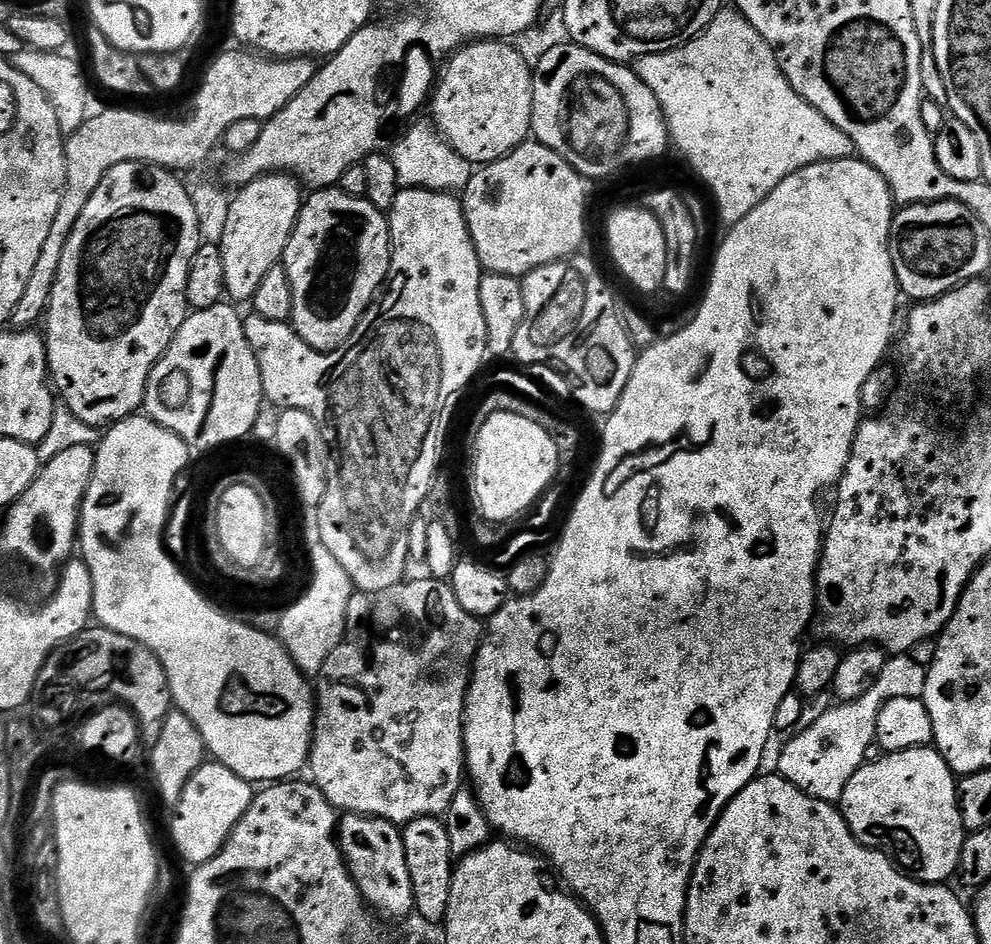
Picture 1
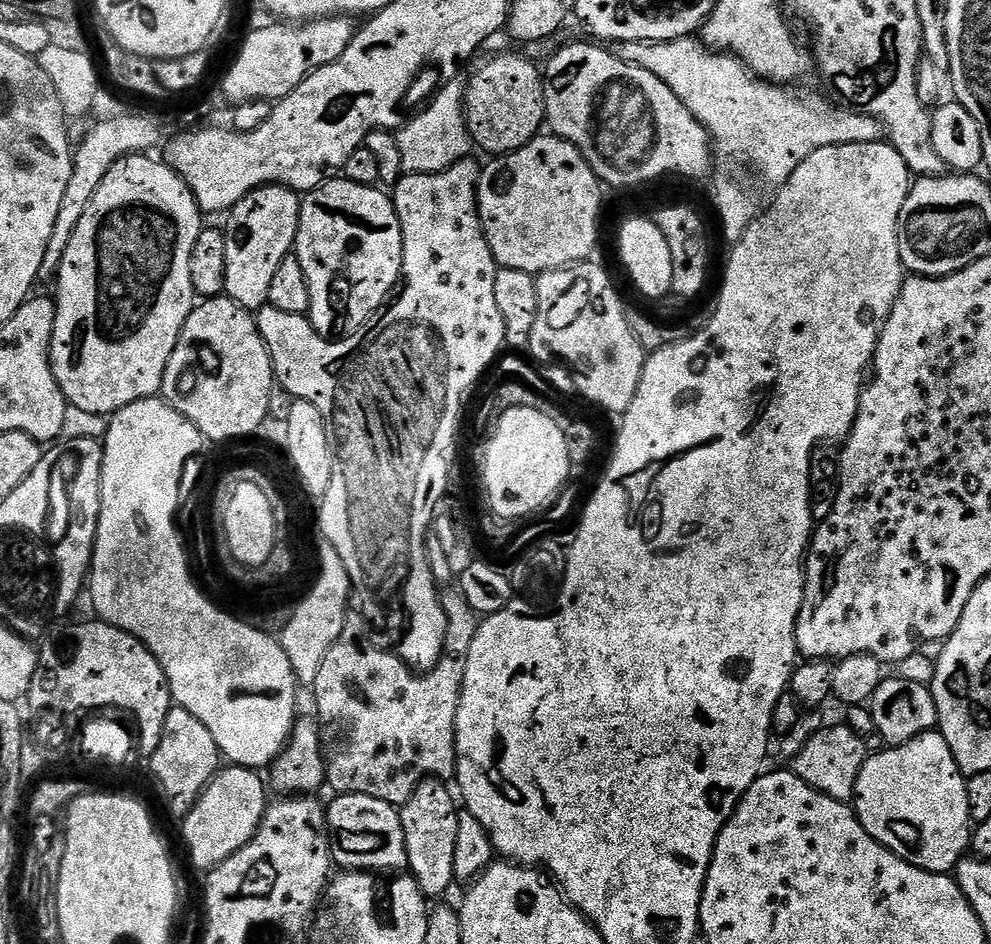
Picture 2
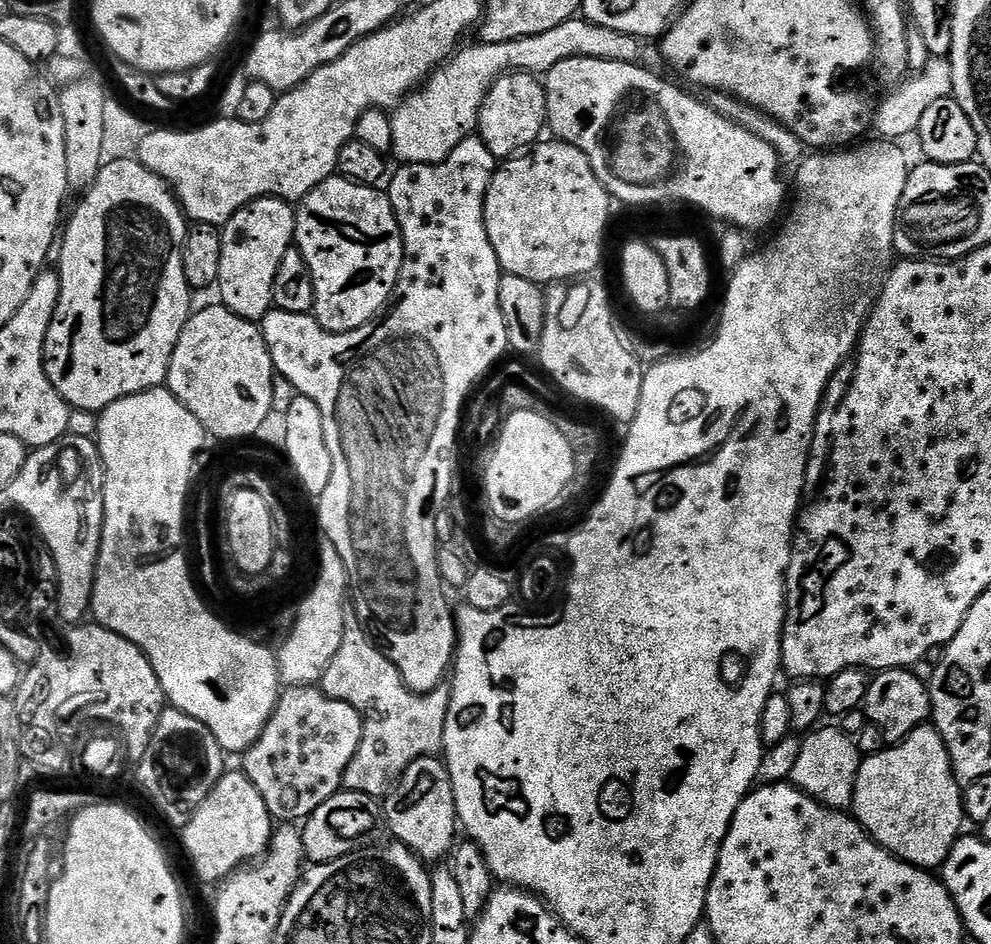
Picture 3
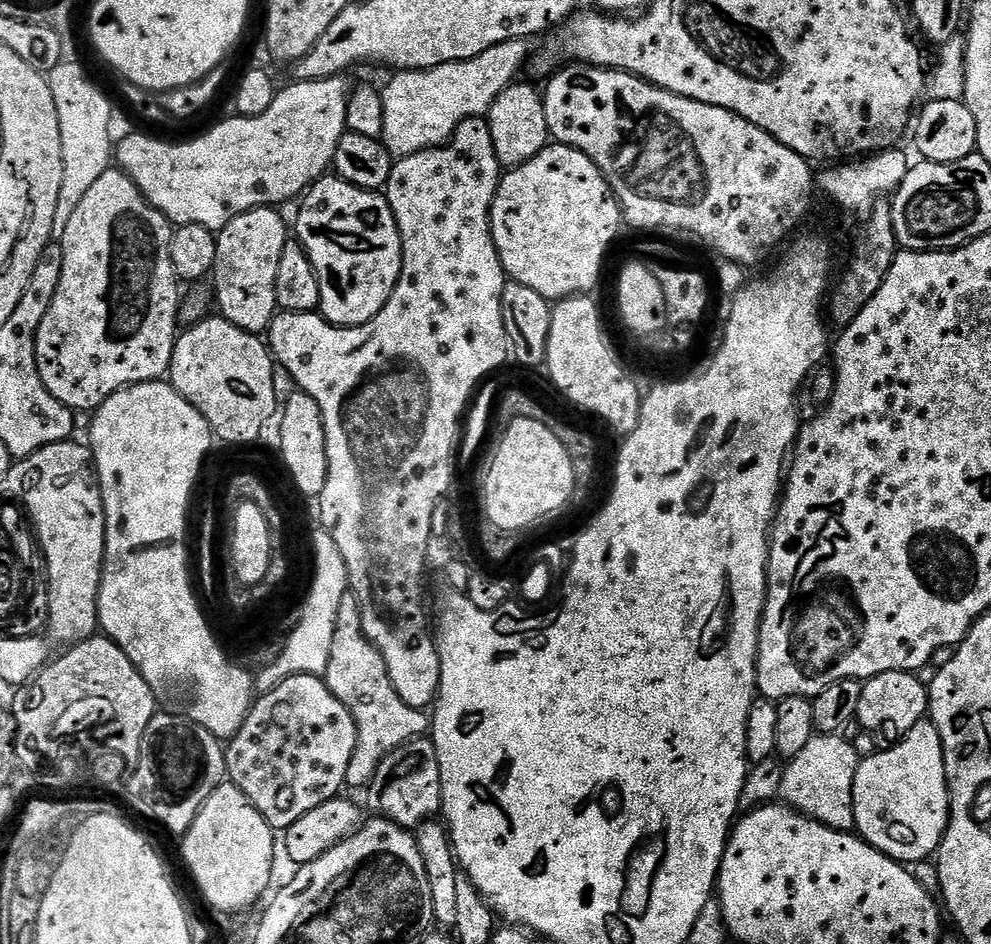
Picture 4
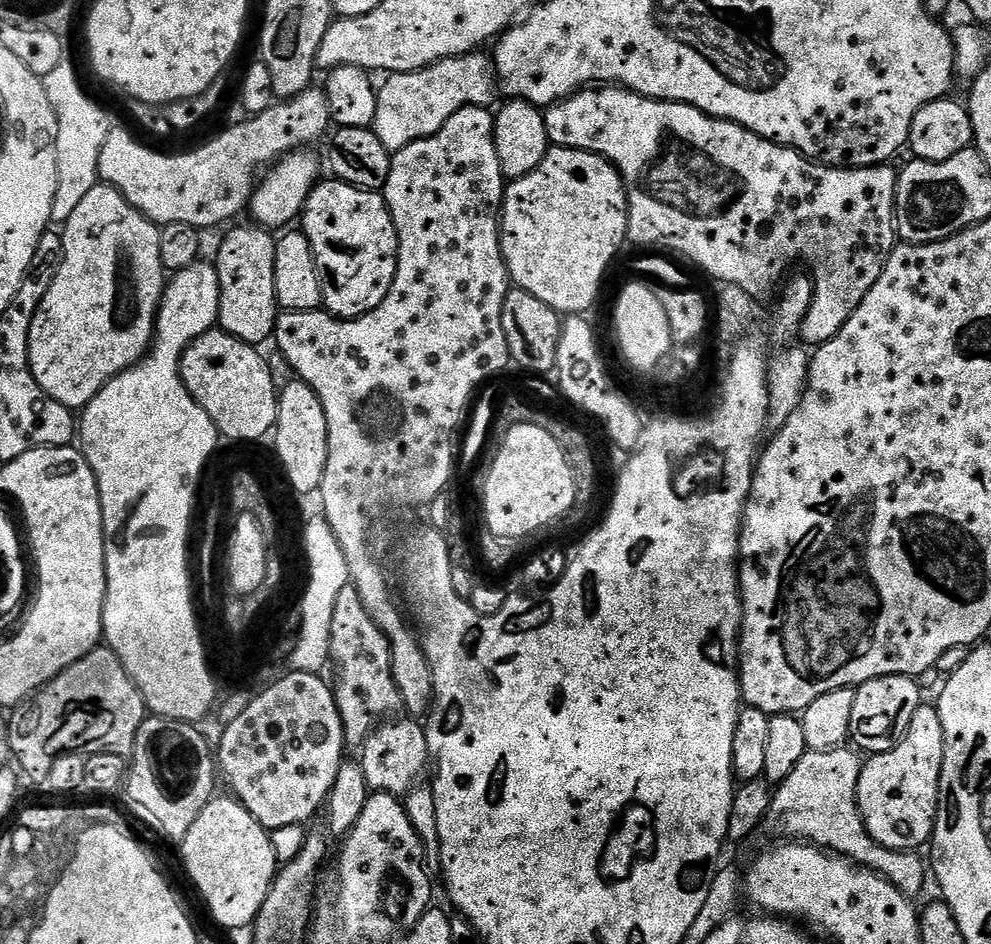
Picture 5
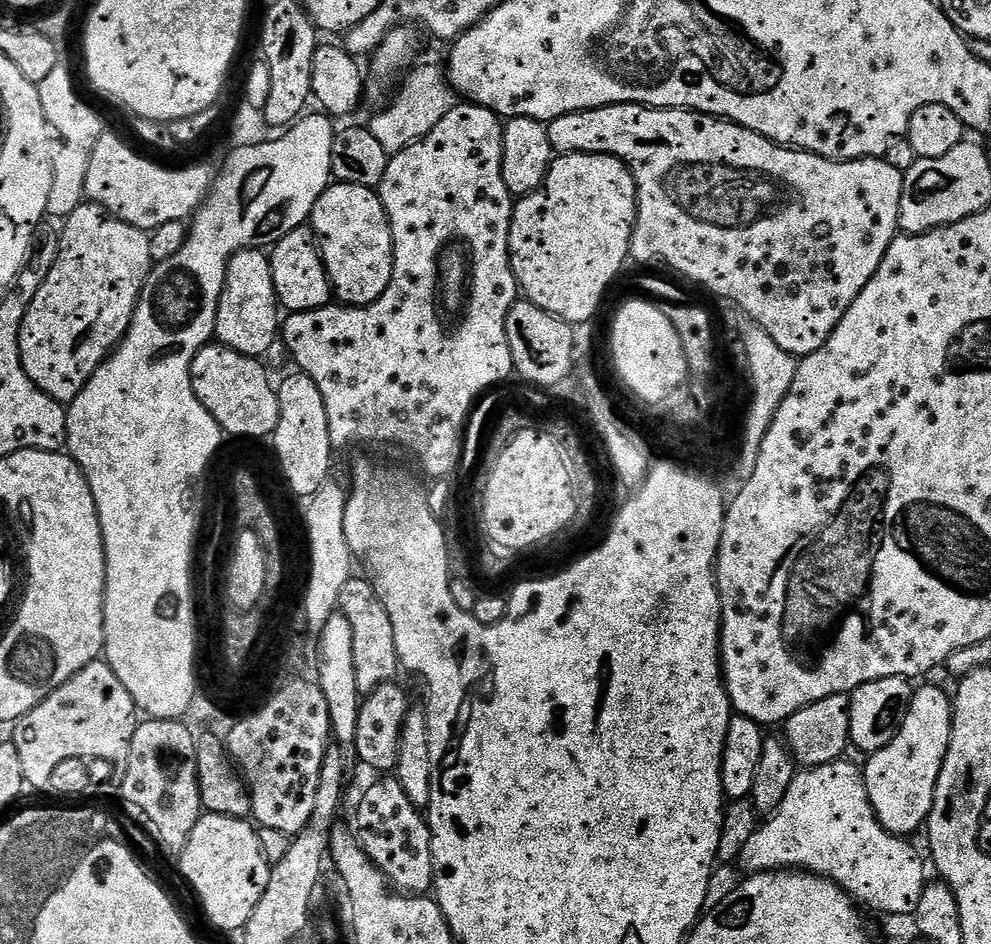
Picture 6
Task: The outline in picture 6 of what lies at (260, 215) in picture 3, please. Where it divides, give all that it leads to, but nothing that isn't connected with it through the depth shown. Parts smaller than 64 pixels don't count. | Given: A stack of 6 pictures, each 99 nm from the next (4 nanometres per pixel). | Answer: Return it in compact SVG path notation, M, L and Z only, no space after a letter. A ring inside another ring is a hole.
M244 248L228 263L224 289L218 302L215 339L243 356L264 358L270 350L270 342L277 340L281 328L282 312L274 290L269 253L259 248Z

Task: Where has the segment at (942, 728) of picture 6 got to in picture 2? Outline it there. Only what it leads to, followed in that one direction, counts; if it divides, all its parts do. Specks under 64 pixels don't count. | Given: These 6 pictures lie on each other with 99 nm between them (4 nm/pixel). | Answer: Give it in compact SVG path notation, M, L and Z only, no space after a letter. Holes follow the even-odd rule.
M939 731L924 732L910 742L888 746L877 756L869 755L856 776L854 807L862 826L884 848L900 856L907 864L927 872L951 873L969 851L974 821L968 801L968 781L956 765L946 738Z

